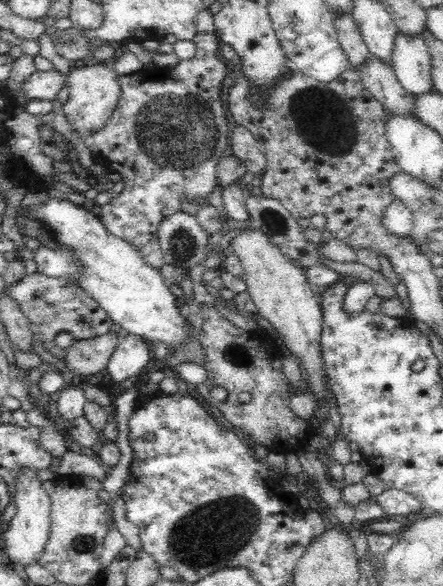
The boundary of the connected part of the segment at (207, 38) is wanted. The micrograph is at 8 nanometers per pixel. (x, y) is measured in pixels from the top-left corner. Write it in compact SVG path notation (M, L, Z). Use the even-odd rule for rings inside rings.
M197 32L192 39L192 42L196 45L196 54L191 59L181 59L179 63L174 67L161 68L157 65L154 67L144 67L137 72L131 74L125 74L120 76L118 82L121 86L121 95L119 103L113 111L113 116L109 119L109 122L105 125L103 130L90 134L85 140L85 146L91 150L91 154L95 163L99 166L106 167L110 171L118 173L125 188L121 193L117 194L114 199L111 198L107 205L95 206L96 212L100 217L101 223L112 233L115 237L128 241L131 245L135 246L141 253L143 260L149 267L160 269L163 265L162 249L158 240L157 229L161 225L161 221L169 215L178 213L182 208L181 204L185 199L192 201L193 204L198 204L198 201L207 200L209 195L214 191L216 186L217 177L217 165L219 161L227 155L229 152L229 127L227 125L227 115L225 111L220 108L223 104L221 101L221 81L226 76L227 70L225 60L219 55L221 49L221 41L218 39L215 33L199 33Z

